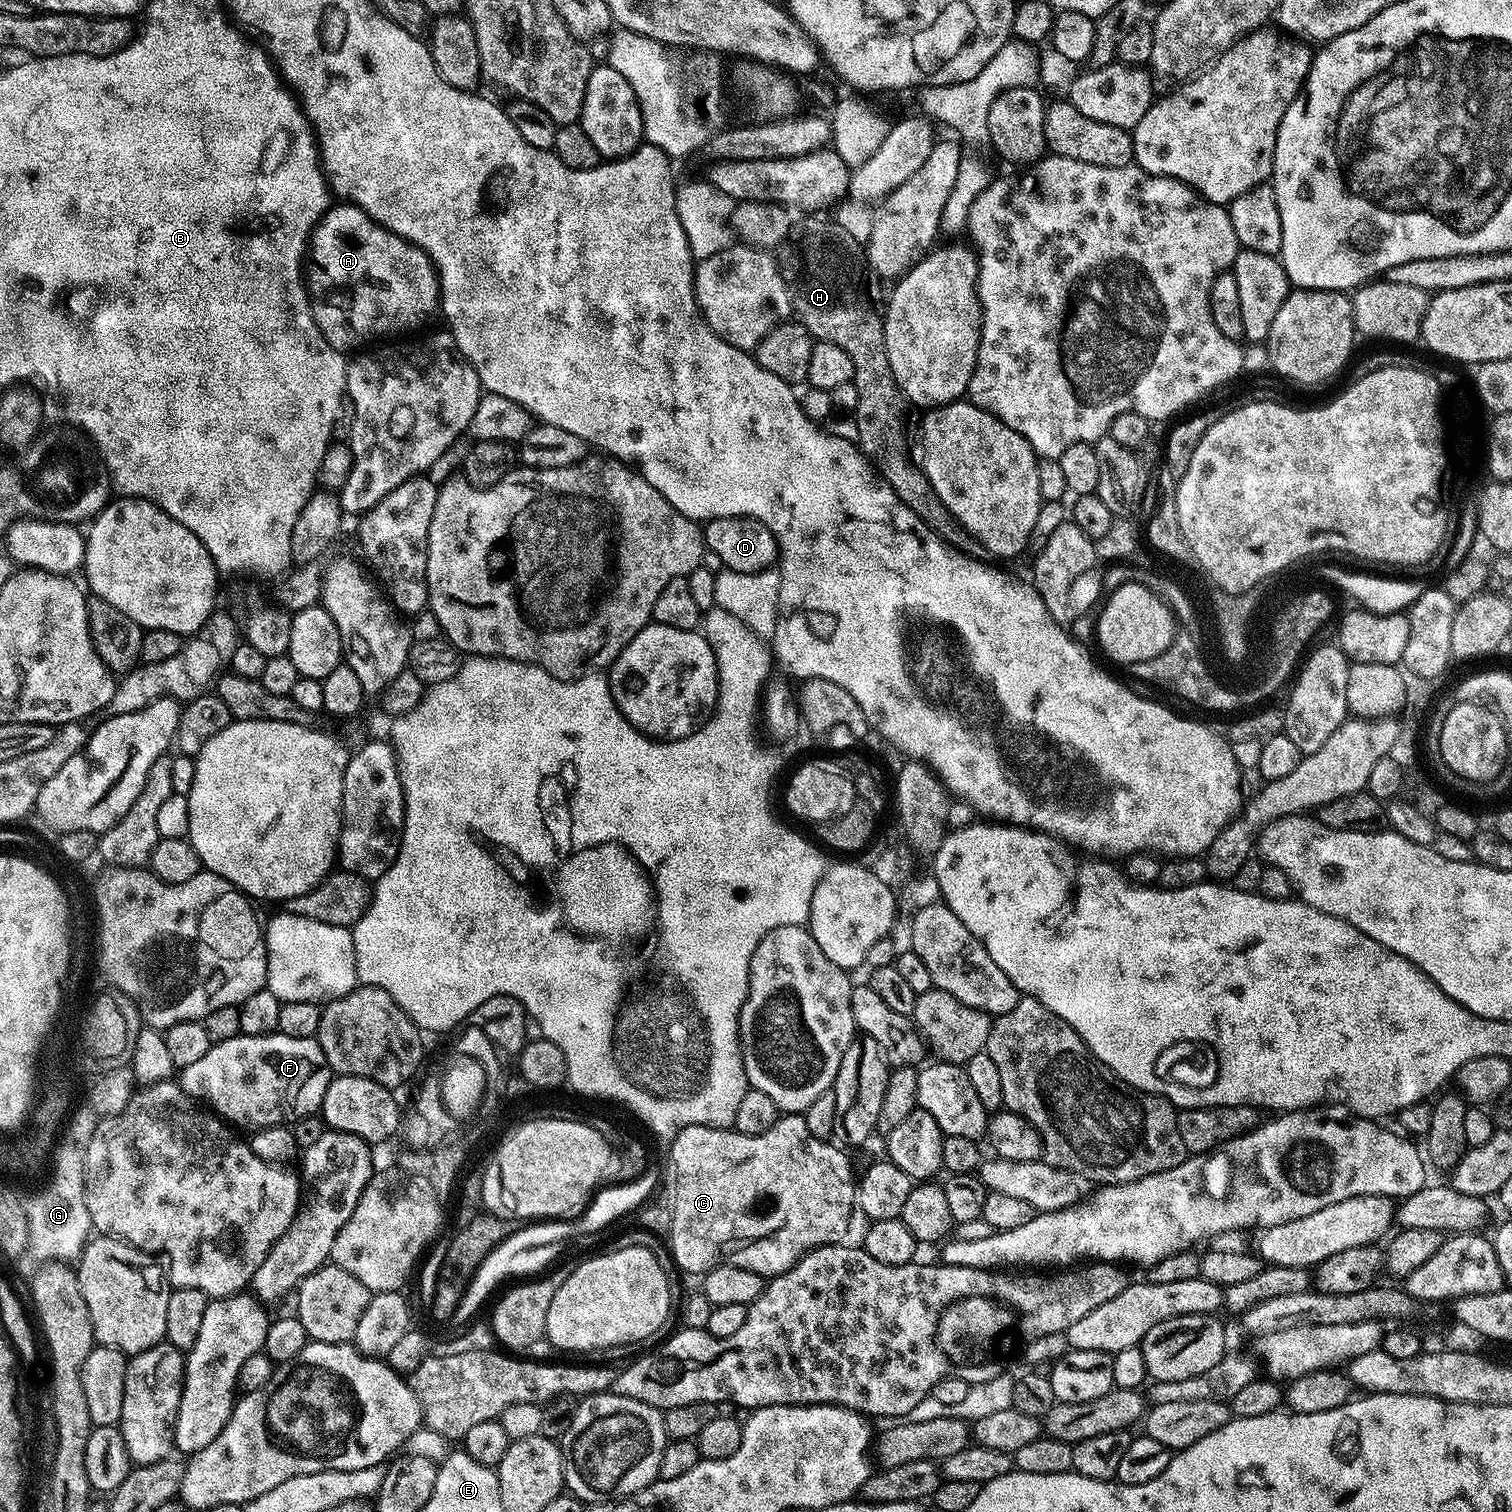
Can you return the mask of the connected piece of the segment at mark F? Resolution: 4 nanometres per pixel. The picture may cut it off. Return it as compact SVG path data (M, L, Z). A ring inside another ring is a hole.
M275 1031L271 1036L241 1034L226 1042L213 1044L199 1062L179 1069L178 1083L180 1089L189 1098L196 1102L203 1102L229 1125L237 1129L248 1127L248 1129L257 1129L272 1128L276 1124L291 1126L297 1120L317 1115L326 1098L326 1090L330 1086L333 1075L332 1069L326 1062L326 1054L322 1054L322 1046L316 1039L286 1038L281 1032Z

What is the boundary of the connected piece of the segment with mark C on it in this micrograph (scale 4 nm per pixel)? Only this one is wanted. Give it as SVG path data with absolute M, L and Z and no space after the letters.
M781 1115L780 1120L774 1122L774 1126L770 1126L770 1130L766 1130L766 1134L742 1134L741 1132L733 1130L731 1127L710 1128L708 1126L701 1126L700 1124L691 1124L690 1126L683 1128L677 1136L671 1137L670 1144L672 1144L672 1168L676 1171L674 1185L677 1188L677 1198L675 1199L673 1208L673 1226L670 1233L670 1247L672 1249L672 1256L676 1260L676 1266L680 1269L681 1273L688 1274L688 1272L697 1272L697 1274L703 1274L708 1272L711 1268L715 1268L718 1262L723 1262L726 1264L733 1264L734 1266L742 1266L742 1270L754 1270L754 1274L758 1274L765 1278L781 1276L783 1272L789 1272L789 1270L793 1268L793 1266L795 1266L806 1253L814 1251L815 1248L821 1248L827 1244L843 1244L849 1239L848 1227L852 1224L852 1208L854 1212L854 1209L857 1207L856 1194L858 1191L857 1181L854 1178L852 1181L852 1160L842 1149L835 1148L835 1146L832 1145L832 1142L814 1138L814 1134L810 1134L810 1126L806 1126L803 1115Z

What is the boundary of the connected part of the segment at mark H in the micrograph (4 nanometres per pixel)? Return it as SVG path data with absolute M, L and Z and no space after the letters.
M812 224L800 237L787 241L783 249L782 271L784 281L788 283L788 295L792 298L792 311L795 319L803 324L808 333L816 340L829 340L834 346L842 346L846 354L850 354L850 362L854 362L854 378L852 385L858 390L858 406L855 410L855 422L858 426L859 449L868 457L877 472L892 487L894 494L918 514L926 522L926 526L934 534L938 534L959 552L968 552L977 547L977 542L970 533L964 531L959 522L952 519L946 506L934 492L934 486L924 477L919 463L908 453L908 411L910 405L904 398L904 392L894 378L894 370L890 370L890 358L886 358L886 342L884 341L884 322L881 313L872 309L868 296L864 293L864 272L866 276L866 252L860 244L844 228L836 224Z

